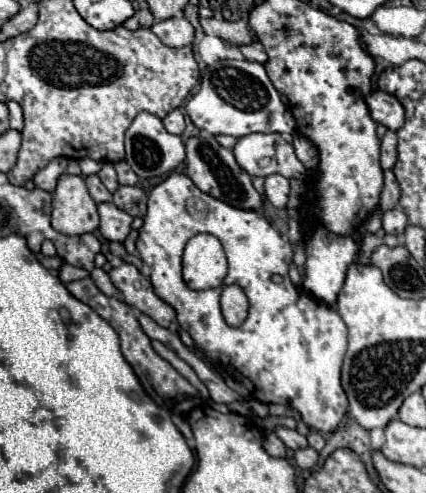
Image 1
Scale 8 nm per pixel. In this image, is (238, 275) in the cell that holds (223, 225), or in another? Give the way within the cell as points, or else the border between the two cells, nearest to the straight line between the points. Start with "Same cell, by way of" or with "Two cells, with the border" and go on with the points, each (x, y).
Same cell, by way of (225, 236), (239, 274)

